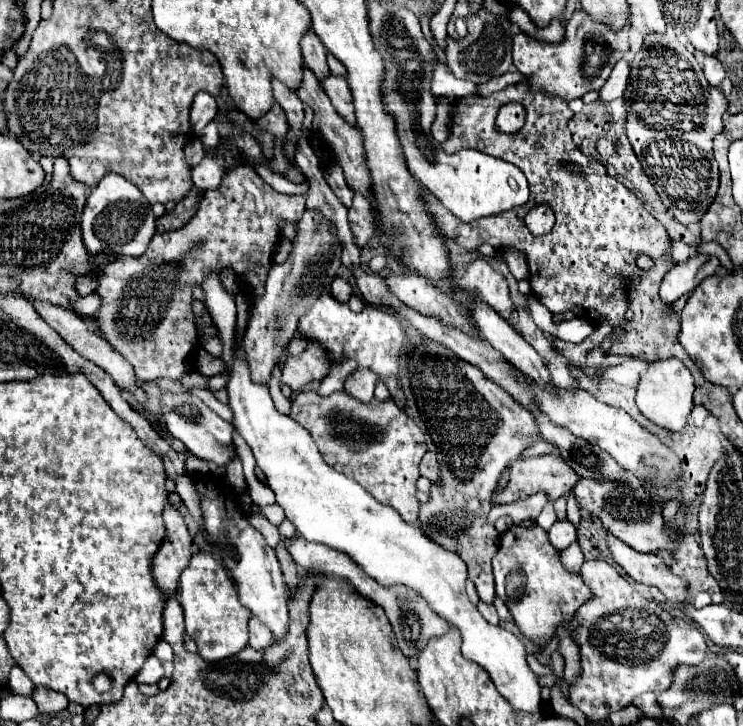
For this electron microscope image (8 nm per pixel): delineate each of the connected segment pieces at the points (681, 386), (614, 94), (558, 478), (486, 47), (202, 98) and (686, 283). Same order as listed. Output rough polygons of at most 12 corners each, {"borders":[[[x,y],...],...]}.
{"borders":[[[680,359],[654,361],[636,405],[658,427],[680,431],[694,381]],[[618,61],[602,85],[600,101],[624,95],[630,65]],[[556,455],[524,457],[508,465],[506,487],[492,505],[544,491],[568,495],[578,475]],[[484,5],[446,37],[458,79],[476,85],[512,69],[512,25]],[[198,93],[192,103],[190,123],[202,131],[216,115],[216,99]],[[692,255],[662,279],[660,297],[672,303],[714,275],[718,259]]]}

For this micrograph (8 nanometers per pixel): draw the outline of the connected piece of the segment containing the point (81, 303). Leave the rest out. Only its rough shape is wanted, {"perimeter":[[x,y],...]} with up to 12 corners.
{"perimeter":[[98,295],[80,297],[74,309],[84,315],[96,313],[100,307]]}

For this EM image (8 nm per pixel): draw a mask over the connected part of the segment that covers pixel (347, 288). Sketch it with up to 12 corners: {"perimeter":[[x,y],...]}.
{"perimeter":[[336,277],[330,291],[338,301],[348,301],[352,285]]}

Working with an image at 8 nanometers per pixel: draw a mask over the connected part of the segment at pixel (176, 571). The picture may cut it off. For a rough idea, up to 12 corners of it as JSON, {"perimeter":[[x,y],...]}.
{"perimeter":[[166,507],[166,537],[152,561],[158,587],[176,591],[192,555],[184,517]]}

